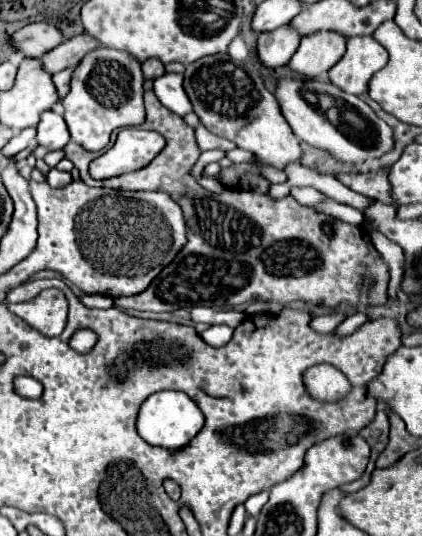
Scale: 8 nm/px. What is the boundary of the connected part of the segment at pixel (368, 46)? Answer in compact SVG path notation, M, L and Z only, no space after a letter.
M353 36L345 56L329 70L335 86L349 94L365 94L369 78L387 64L387 52L373 36Z

